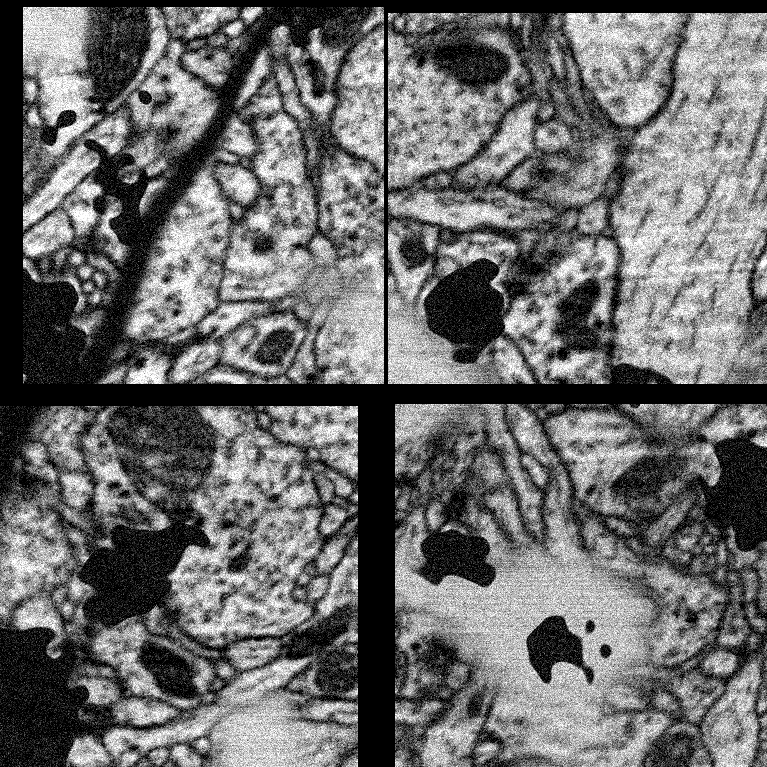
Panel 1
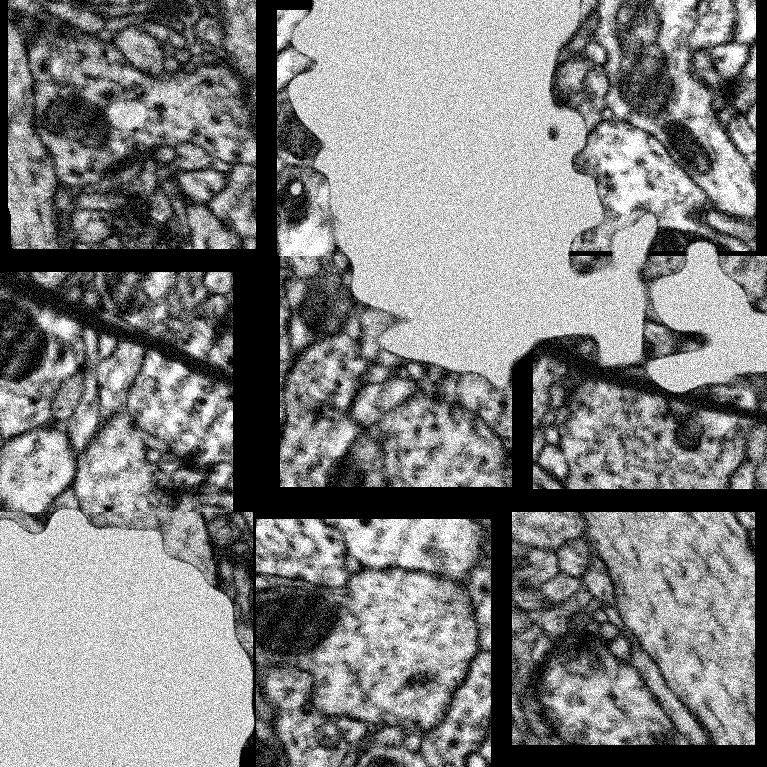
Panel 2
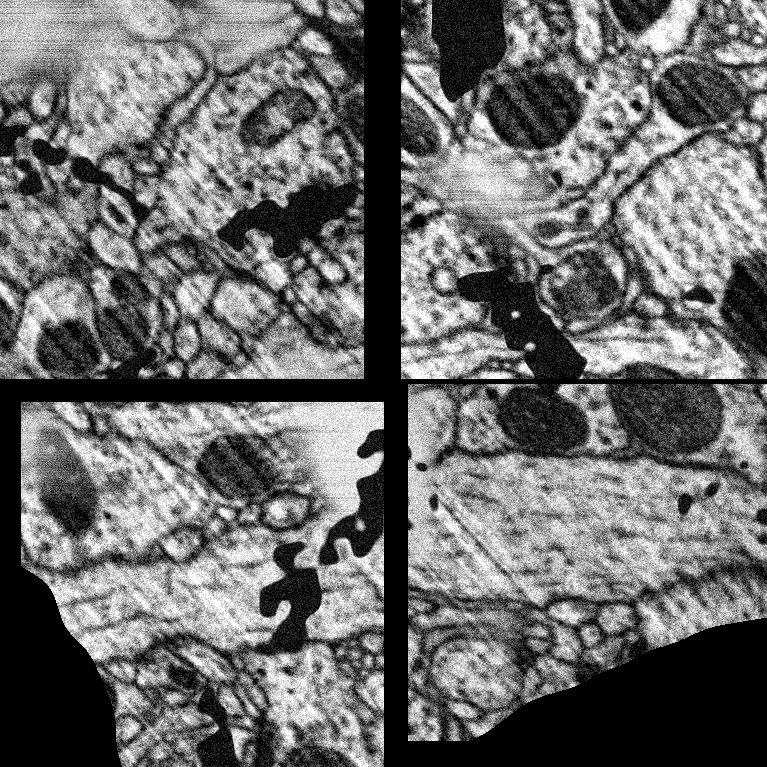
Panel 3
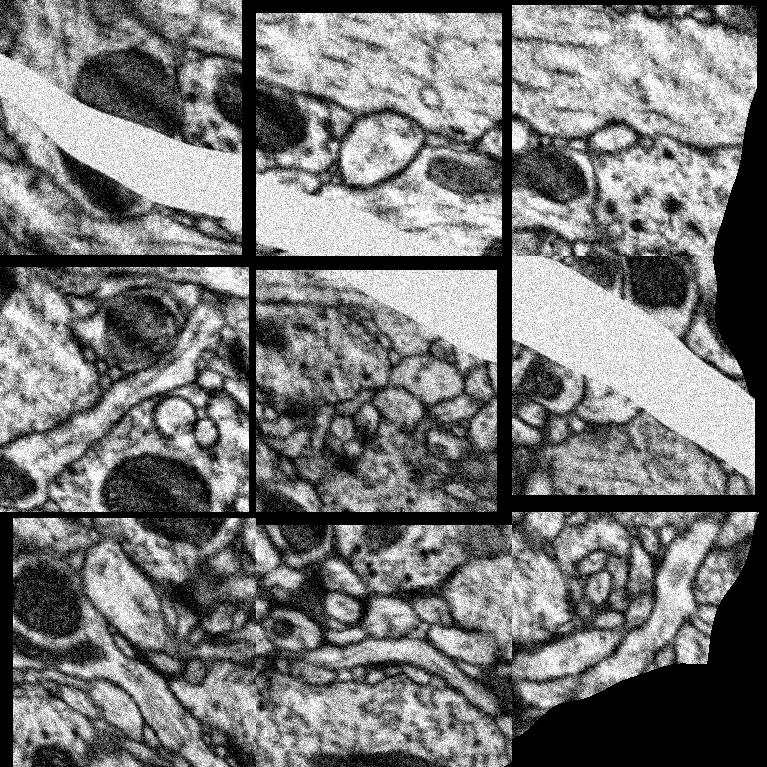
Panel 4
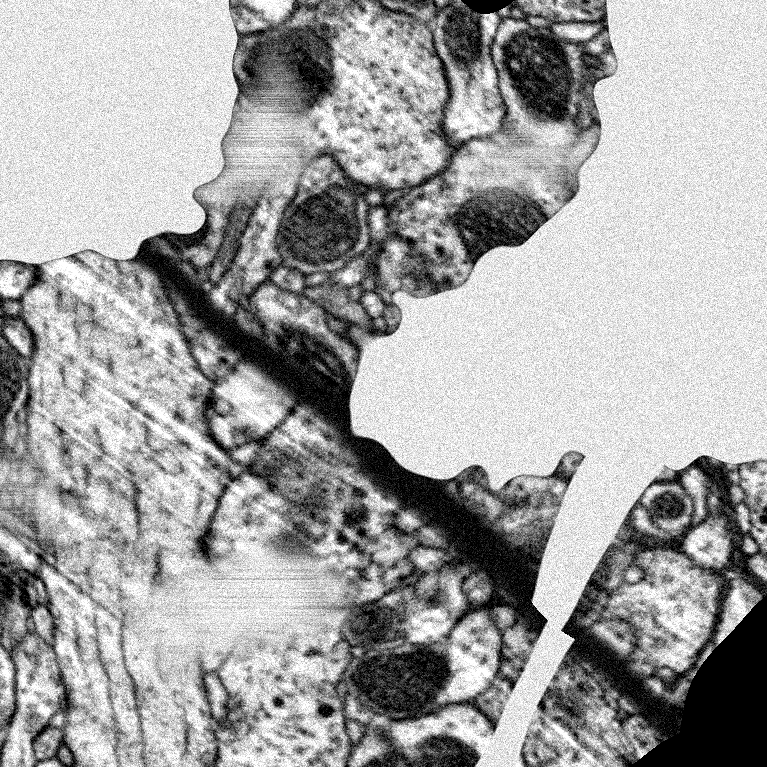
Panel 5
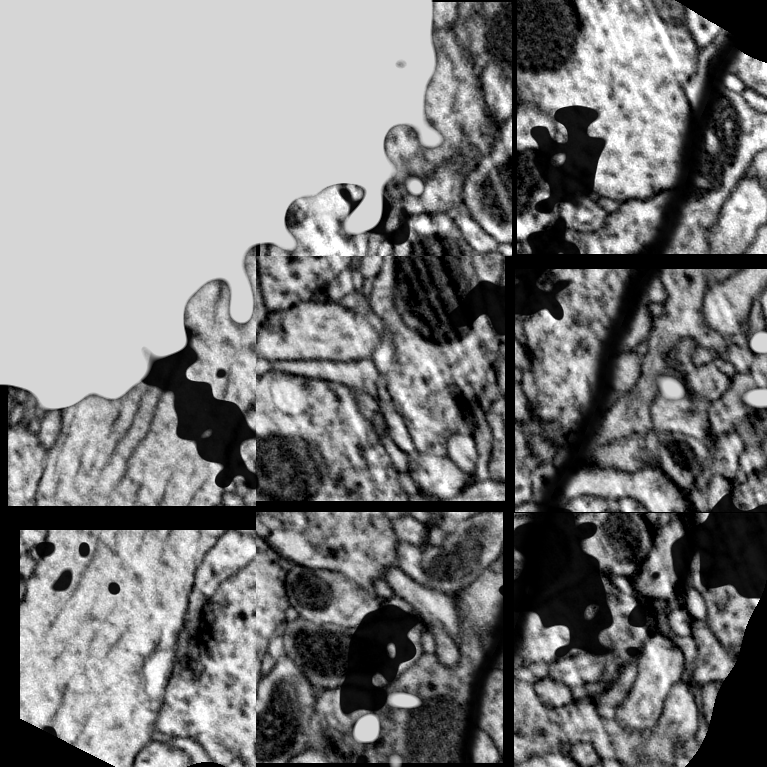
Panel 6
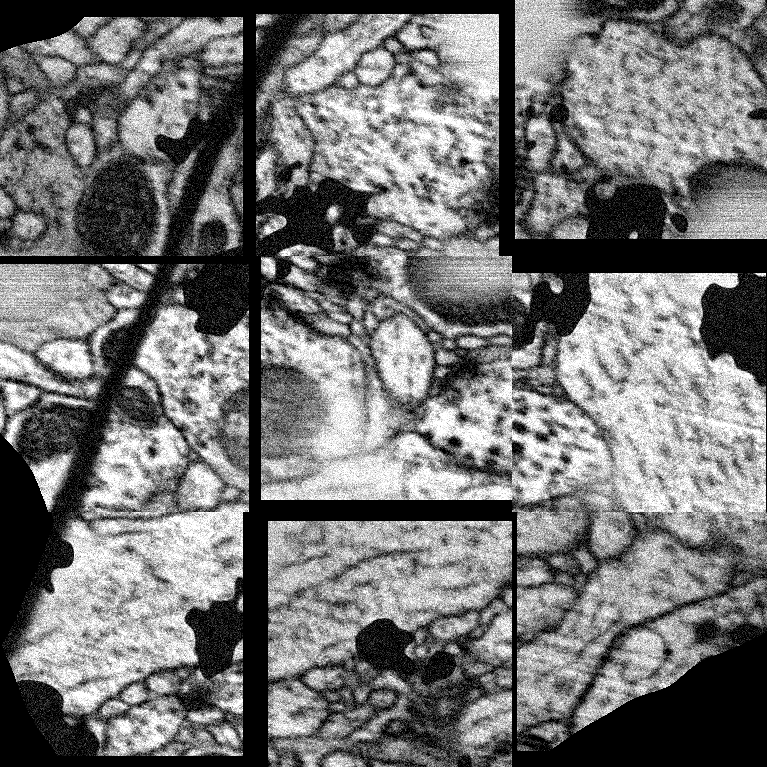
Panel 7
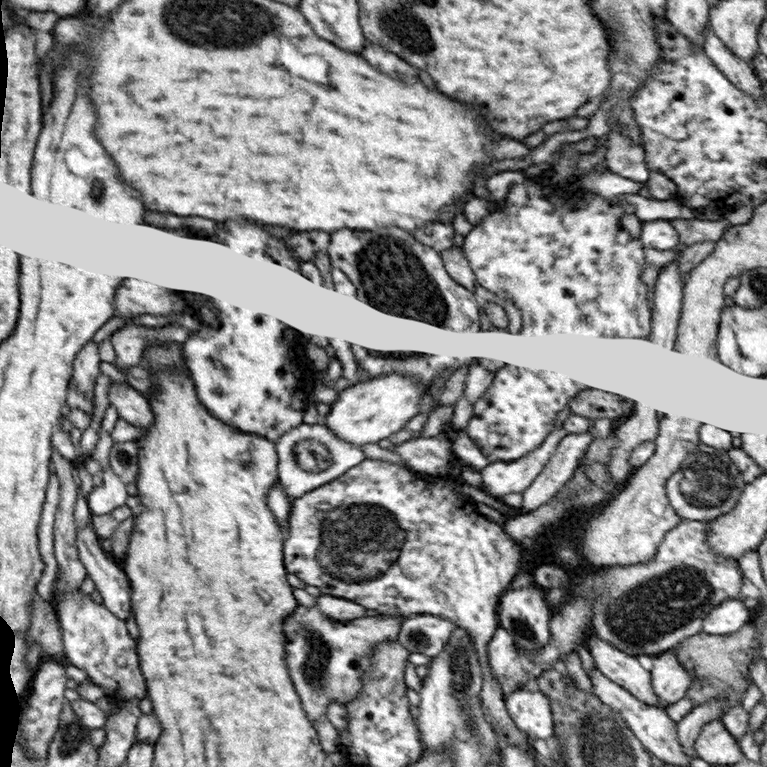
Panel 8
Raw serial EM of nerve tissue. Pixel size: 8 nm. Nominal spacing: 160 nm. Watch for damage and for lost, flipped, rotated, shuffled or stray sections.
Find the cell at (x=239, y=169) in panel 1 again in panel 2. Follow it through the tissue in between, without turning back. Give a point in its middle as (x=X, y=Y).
(x=373, y=402)

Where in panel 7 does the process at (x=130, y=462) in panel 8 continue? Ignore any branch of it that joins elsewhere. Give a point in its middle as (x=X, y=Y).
(x=451, y=627)

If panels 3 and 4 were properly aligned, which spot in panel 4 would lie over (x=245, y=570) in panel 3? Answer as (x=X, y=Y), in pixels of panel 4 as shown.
(x=563, y=84)

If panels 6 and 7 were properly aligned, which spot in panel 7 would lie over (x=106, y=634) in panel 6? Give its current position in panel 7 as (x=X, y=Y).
(x=86, y=599)

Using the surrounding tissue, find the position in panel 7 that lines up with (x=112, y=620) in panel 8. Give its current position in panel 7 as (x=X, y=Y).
(x=318, y=686)

